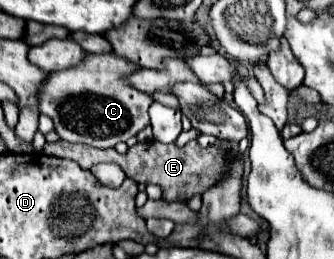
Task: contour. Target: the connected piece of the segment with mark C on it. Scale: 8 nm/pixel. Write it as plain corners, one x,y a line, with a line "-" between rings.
112,53
86,55
80,65
48,75
38,89
38,109
54,121
56,133
64,141
84,143
98,149
114,147
116,143
134,137
150,123
148,107
154,99
142,91
136,91
122,79
134,69
138,69
138,65

